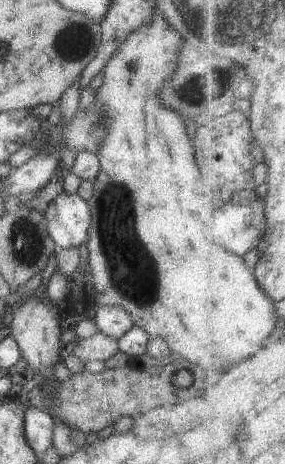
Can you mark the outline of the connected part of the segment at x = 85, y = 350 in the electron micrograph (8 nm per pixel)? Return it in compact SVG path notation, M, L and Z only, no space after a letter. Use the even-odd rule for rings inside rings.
M97 332L89 338L77 339L65 351L78 356L82 362L92 362L102 360L106 362L119 351L118 342L115 338L110 338L102 332Z

